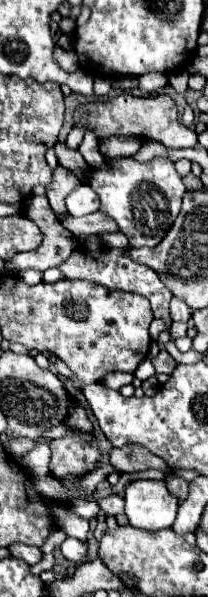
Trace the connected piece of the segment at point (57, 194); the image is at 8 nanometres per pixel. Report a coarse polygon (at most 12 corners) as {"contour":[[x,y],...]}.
{"contour":[[58,166],[46,188],[57,218],[66,216],[64,198],[78,184],[72,170]]}

